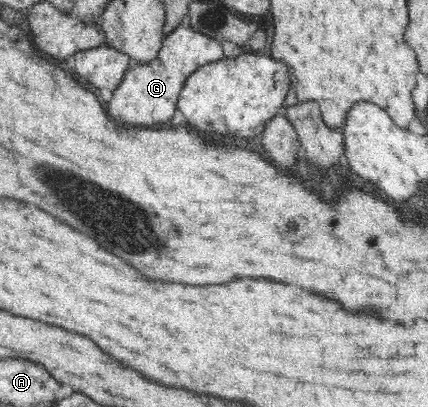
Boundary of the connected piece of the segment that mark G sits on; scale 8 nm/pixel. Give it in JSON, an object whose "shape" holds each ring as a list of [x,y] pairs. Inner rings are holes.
{"shape":[[[185,21],[164,37],[161,50],[155,60],[148,65],[132,63],[106,106],[107,114],[119,125],[140,128],[171,126],[175,110],[178,109],[178,96],[185,81],[198,68],[216,63],[223,58],[223,47],[219,41],[193,31],[188,21]]]}

